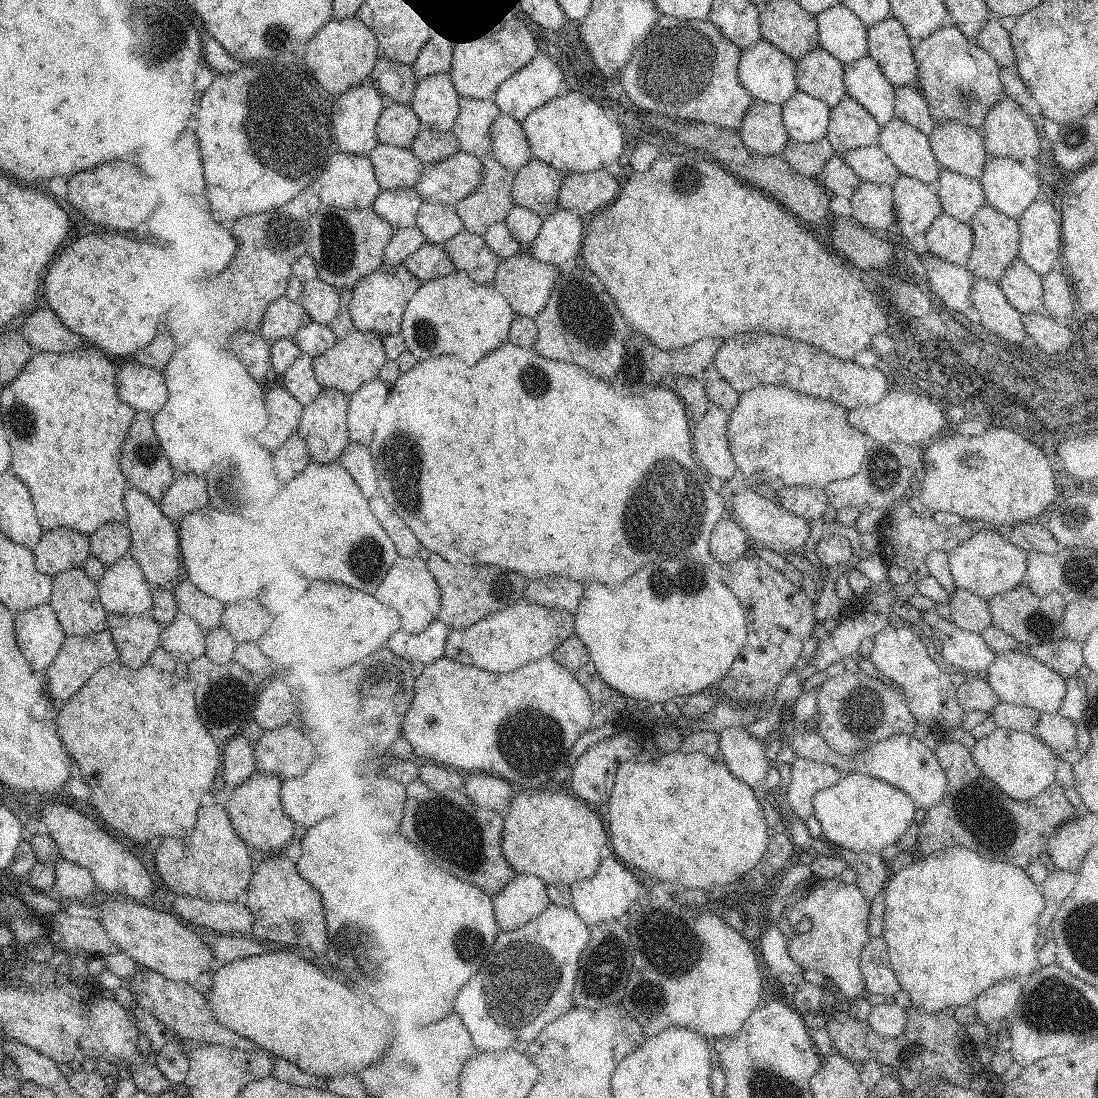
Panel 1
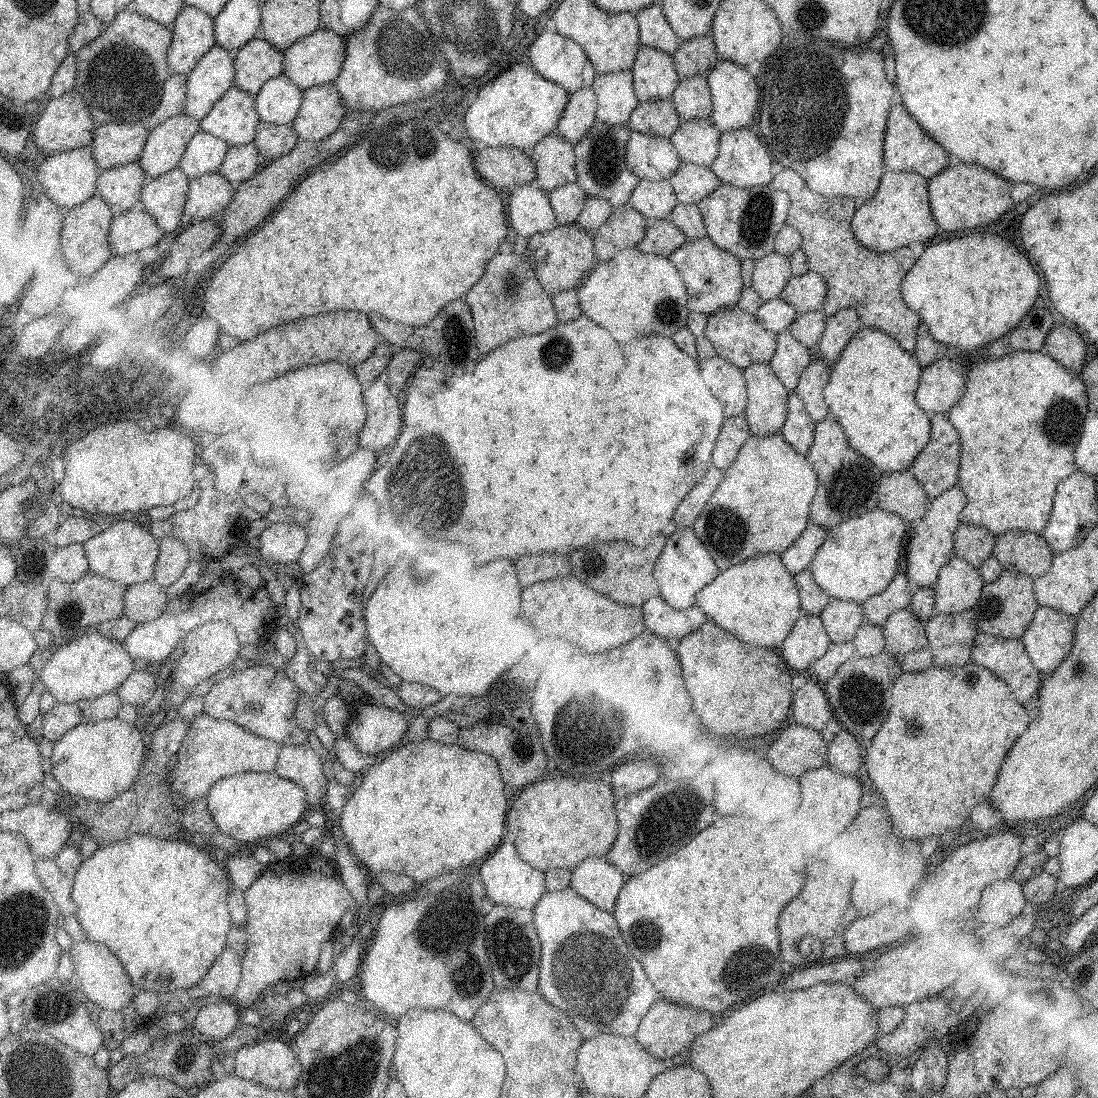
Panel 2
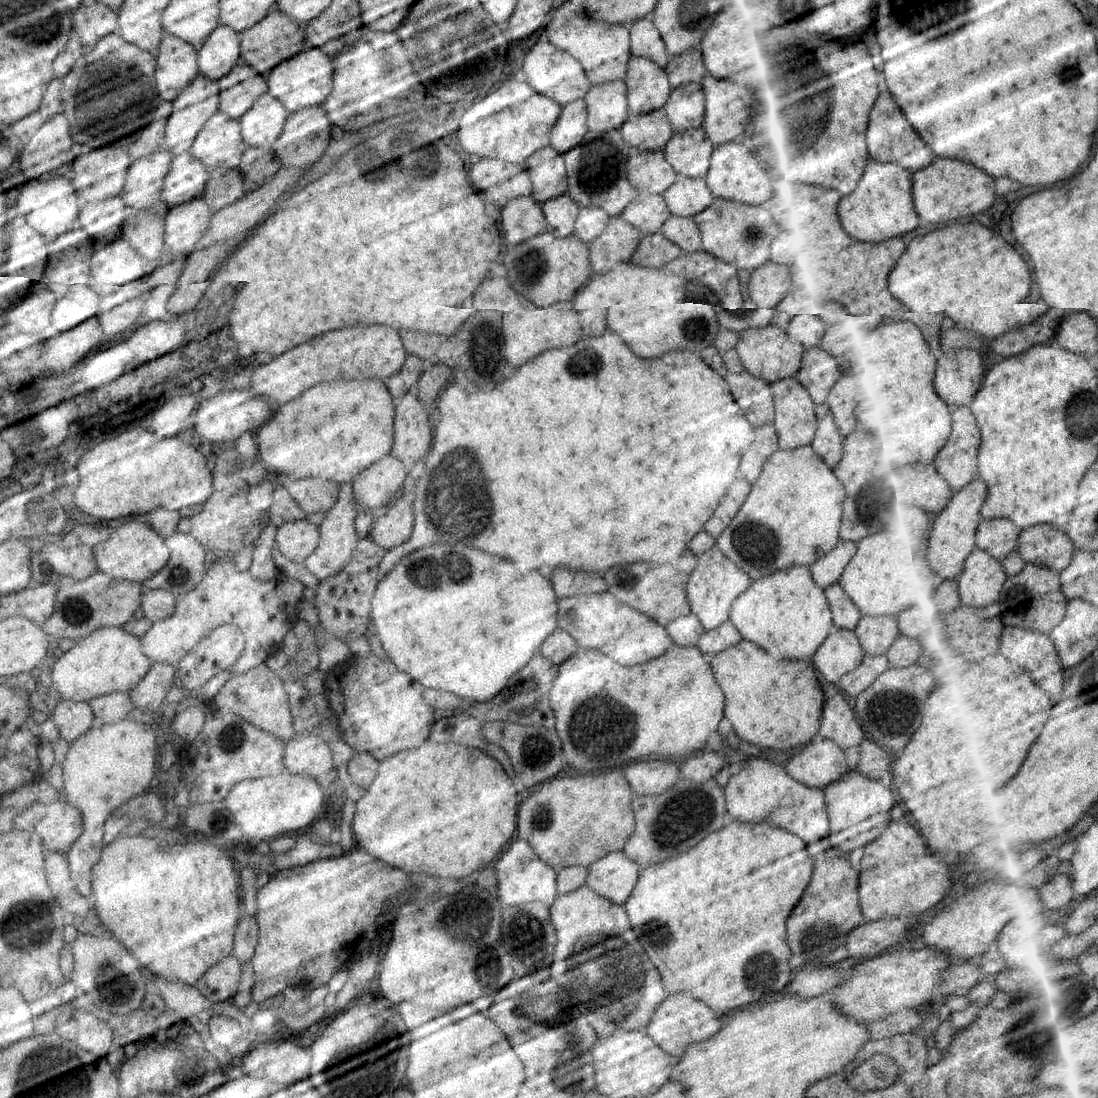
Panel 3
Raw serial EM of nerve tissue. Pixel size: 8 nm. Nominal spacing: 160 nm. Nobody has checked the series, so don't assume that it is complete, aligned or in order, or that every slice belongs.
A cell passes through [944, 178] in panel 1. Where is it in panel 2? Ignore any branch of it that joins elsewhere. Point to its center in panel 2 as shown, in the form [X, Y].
[122, 186]

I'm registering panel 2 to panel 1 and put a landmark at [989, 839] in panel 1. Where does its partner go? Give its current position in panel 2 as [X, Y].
[121, 834]

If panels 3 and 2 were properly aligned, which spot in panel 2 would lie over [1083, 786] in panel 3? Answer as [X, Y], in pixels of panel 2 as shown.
[1059, 790]

